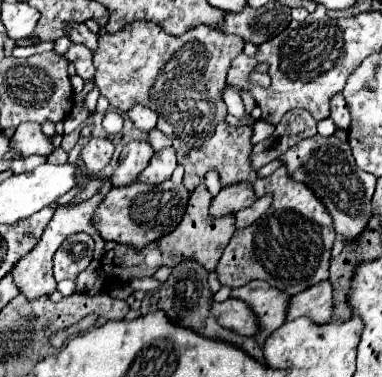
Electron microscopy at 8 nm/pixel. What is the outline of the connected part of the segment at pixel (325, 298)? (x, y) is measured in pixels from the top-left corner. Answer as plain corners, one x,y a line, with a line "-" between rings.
322,280
292,298
288,320
308,316
320,324
328,322
332,314
334,314
334,288
330,280

